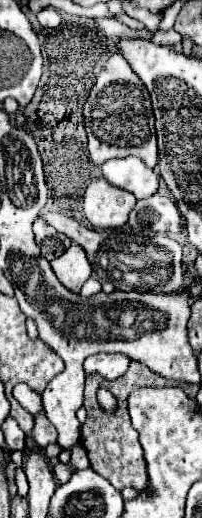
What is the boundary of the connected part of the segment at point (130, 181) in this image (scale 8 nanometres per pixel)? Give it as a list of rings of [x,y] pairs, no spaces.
[[[123,157],[123,159],[111,159],[101,165],[103,177],[113,183],[115,187],[121,187],[125,191],[131,191],[137,199],[151,197],[157,193],[159,177],[153,169],[145,167],[145,163],[137,157]]]

